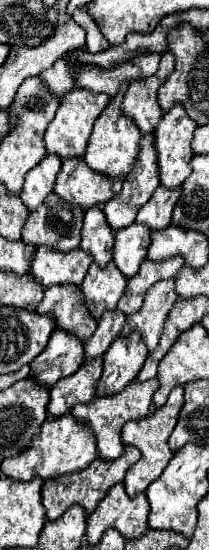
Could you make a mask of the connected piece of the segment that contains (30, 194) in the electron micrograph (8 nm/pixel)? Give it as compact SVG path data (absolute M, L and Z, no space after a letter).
M46 154L42 158L40 164L36 164L28 174L26 174L26 182L24 182L24 188L22 188L22 202L26 204L26 208L30 212L34 212L42 202L44 198L52 192L52 186L56 182L56 176L60 172L60 160L58 156L50 156Z

